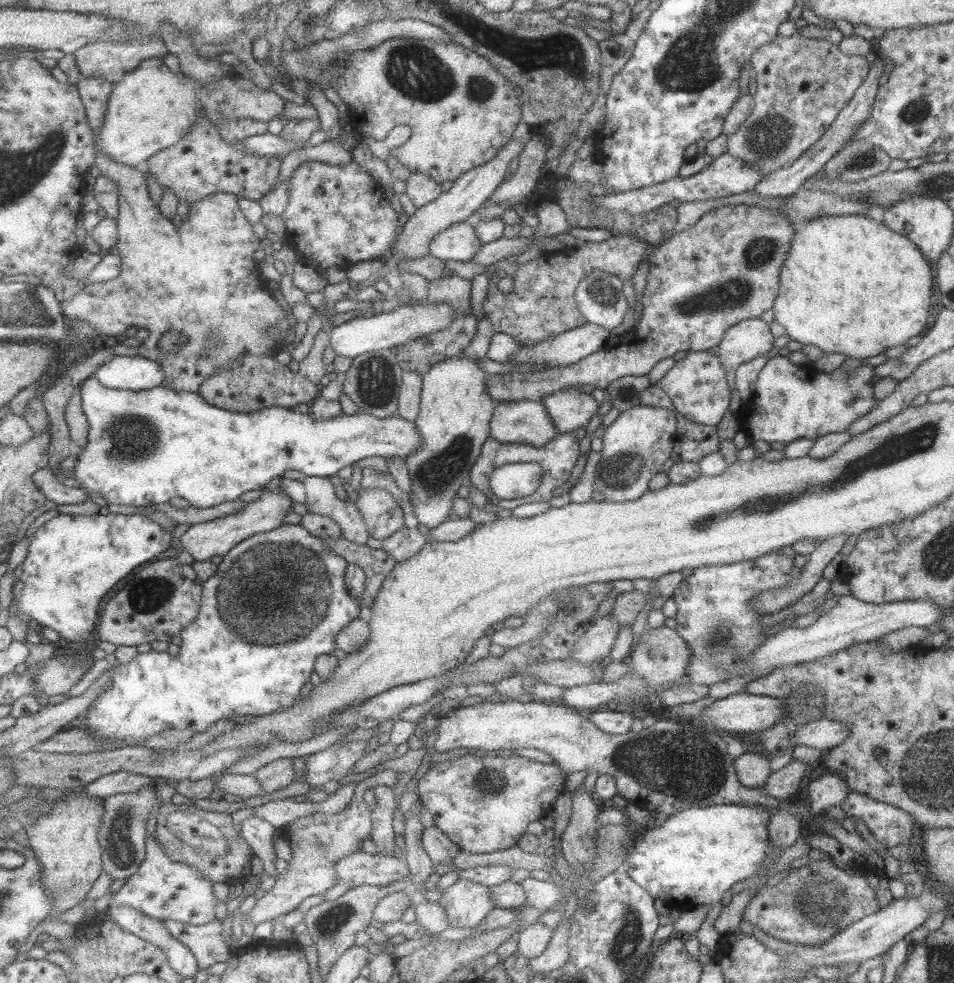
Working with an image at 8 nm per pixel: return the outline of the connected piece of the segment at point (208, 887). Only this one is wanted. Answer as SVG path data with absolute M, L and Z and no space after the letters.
M155 834L148 836L146 845L146 859L141 868L113 895L108 908L129 906L159 921L175 920L196 927L215 921L219 902L213 881L193 865L175 862Z

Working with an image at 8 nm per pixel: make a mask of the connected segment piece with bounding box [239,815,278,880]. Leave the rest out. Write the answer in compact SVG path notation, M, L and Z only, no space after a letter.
M253 815L241 821L239 833L254 856L261 860L262 877L272 876L276 880L278 874L274 865L275 854L272 851L271 837L273 829L270 823Z

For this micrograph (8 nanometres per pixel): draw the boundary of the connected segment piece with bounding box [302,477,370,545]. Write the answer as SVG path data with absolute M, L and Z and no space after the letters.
M305 477L302 481L305 507L311 513L328 516L340 526L342 537L355 544L367 542L369 533L355 503L339 500L329 478Z

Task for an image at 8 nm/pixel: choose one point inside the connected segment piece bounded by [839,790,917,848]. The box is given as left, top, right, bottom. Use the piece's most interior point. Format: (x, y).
(890, 826)

